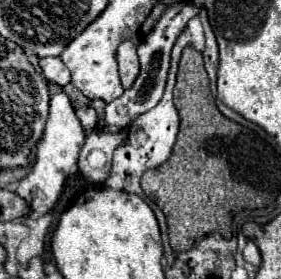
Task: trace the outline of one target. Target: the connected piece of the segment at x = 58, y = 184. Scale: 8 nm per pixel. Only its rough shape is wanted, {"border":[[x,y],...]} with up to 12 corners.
{"border":[[61,86],[17,194],[45,214],[75,170],[85,130]]}

